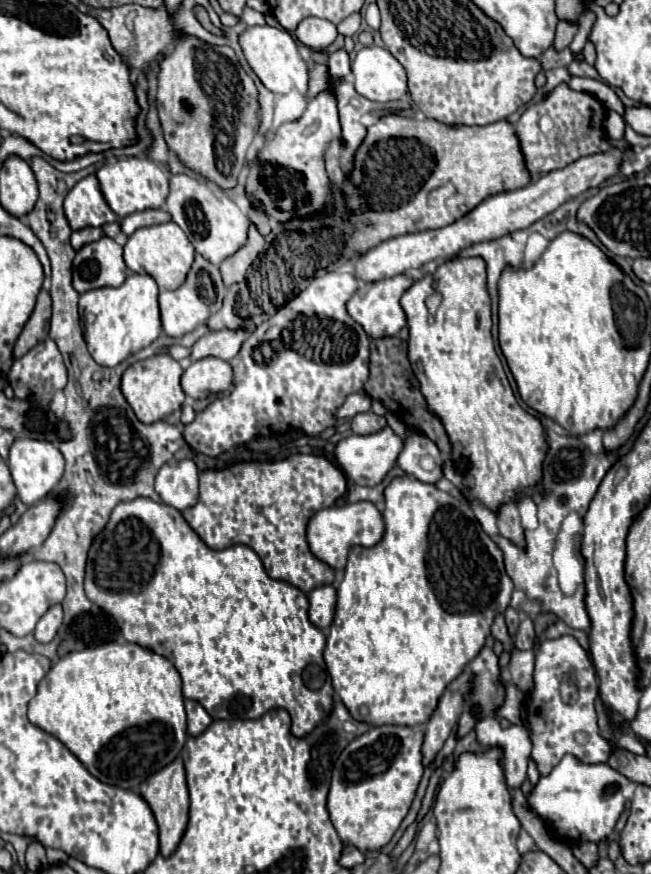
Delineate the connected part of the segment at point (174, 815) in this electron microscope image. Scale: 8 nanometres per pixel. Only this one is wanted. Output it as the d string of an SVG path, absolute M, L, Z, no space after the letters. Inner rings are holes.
M175 759L155 775L151 775L147 781L141 783L141 797L149 803L155 821L159 825L159 853L163 857L171 857L175 847L179 845L179 839L183 837L183 831L187 829L187 819L189 819L189 793L185 785L185 771L183 771L183 761Z

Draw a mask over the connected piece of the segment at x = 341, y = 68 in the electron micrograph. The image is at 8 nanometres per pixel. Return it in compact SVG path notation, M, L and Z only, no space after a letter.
M345 49L341 51L335 51L329 55L329 61L327 61L327 67L329 67L329 77L345 77L351 73L351 65L349 65L349 55Z

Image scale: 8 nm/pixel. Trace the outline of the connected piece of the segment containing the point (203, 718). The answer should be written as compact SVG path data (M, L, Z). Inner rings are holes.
M191 699L185 701L185 711L187 711L187 733L189 735L203 733L209 727L209 723L213 721L201 703L195 703Z

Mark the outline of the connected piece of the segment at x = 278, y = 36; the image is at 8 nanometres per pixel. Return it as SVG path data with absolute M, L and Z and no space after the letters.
M269 25L247 27L239 41L241 41L243 53L245 53L251 69L255 71L255 75L261 79L261 83L269 91L273 91L275 95L287 95L293 89L297 89L303 95L307 93L307 83L309 83L307 63L301 59L299 47L297 47L295 39L291 37L291 33L287 33L285 29L269 27Z

